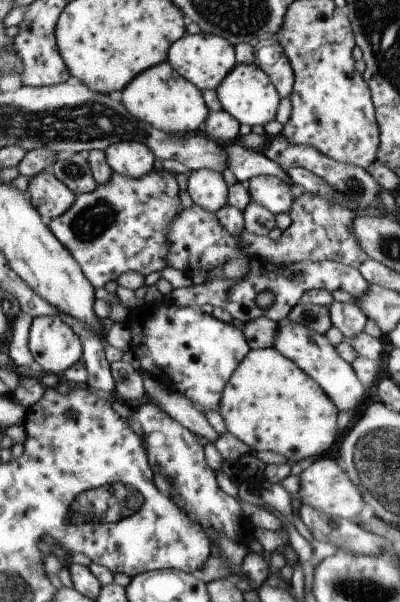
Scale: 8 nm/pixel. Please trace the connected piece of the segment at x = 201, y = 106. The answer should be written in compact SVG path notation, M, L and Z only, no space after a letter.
M166 60L148 68L121 93L124 106L136 117L148 121L154 128L173 135L188 134L202 128L211 115L211 109L204 98L203 89L198 88L192 81L186 80Z

